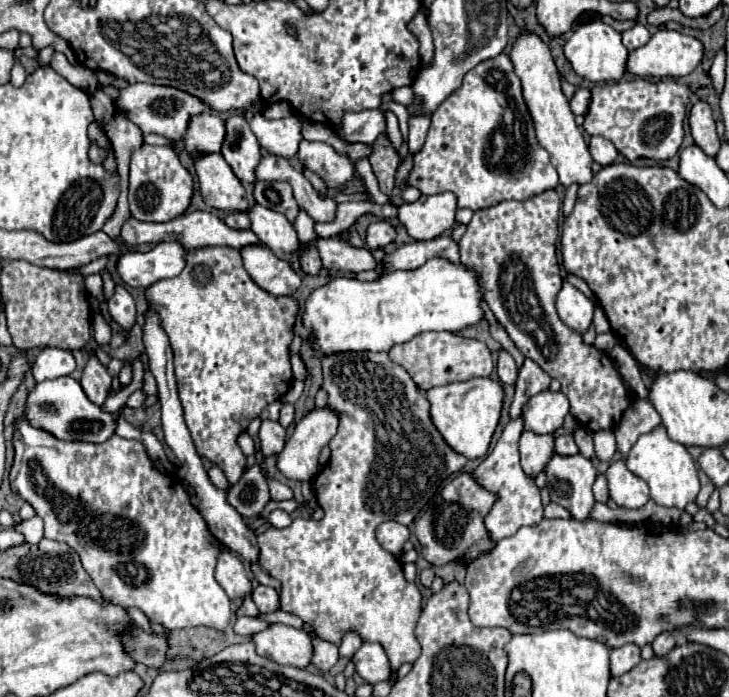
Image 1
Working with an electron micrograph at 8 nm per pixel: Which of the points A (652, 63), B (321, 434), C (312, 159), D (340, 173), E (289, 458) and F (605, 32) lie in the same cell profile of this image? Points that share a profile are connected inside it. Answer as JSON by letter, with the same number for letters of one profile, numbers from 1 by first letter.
{"A":1,"B":2,"C":3,"D":3,"E":2,"F":4}

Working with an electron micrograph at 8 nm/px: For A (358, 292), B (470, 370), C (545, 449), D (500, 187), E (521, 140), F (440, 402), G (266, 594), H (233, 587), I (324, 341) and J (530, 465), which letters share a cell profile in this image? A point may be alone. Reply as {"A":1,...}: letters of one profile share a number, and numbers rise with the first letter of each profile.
{"A":1,"B":2,"C":3,"D":4,"E":4,"F":5,"G":6,"H":7,"I":1,"J":3}

